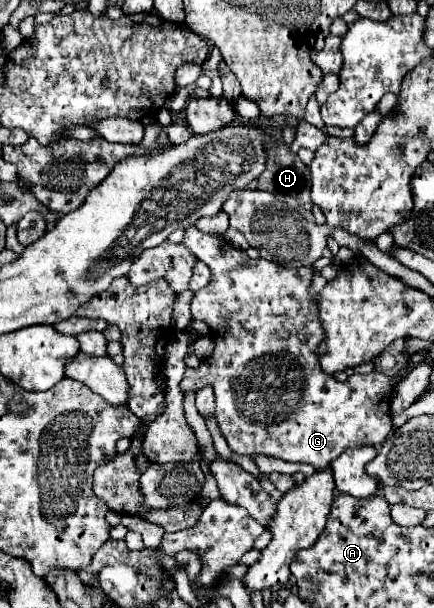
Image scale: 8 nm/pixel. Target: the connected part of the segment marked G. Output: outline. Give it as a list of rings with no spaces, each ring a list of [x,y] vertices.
[[[196,227],[186,229],[182,243],[212,271],[212,281],[194,293],[192,317],[210,325],[216,347],[208,359],[200,361],[198,369],[186,369],[180,389],[182,393],[196,393],[206,385],[214,387],[216,421],[234,453],[262,453],[324,469],[348,447],[378,447],[386,441],[392,431],[390,391],[396,387],[394,379],[388,379],[388,375],[380,371],[372,371],[368,375],[350,375],[340,383],[318,365],[316,347],[324,339],[324,331],[322,323],[318,323],[316,299],[308,295],[312,269],[286,269],[266,259],[250,259],[246,251],[236,249],[230,241],[206,235]]]

